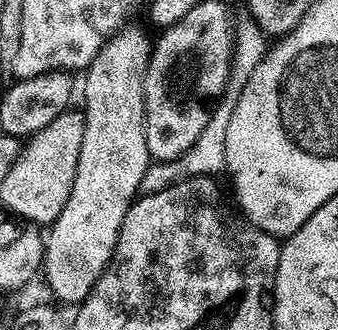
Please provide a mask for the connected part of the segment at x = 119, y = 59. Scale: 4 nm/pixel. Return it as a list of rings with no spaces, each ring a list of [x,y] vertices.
[[[124,27],[117,33],[112,33],[108,37],[107,42],[99,49],[99,54],[91,60],[90,65],[85,70],[87,78],[83,81],[83,106],[82,112],[85,114],[85,135],[81,143],[81,155],[77,159],[77,167],[75,168],[75,178],[73,179],[73,187],[69,199],[65,203],[65,207],[61,211],[61,215],[57,215],[57,219],[51,222],[49,232],[45,237],[45,248],[43,251],[43,264],[41,266],[42,276],[47,276],[47,285],[51,288],[51,293],[56,297],[54,300],[68,301],[71,307],[78,306],[79,302],[84,301],[89,295],[89,291],[97,283],[97,279],[105,271],[105,267],[111,262],[111,256],[115,250],[117,243],[117,235],[121,223],[127,214],[127,208],[131,206],[131,202],[135,200],[137,194],[140,192],[143,176],[147,174],[147,167],[149,158],[147,155],[147,140],[145,139],[145,118],[143,115],[143,84],[145,83],[145,75],[147,74],[147,64],[151,58],[151,51],[153,48],[152,38],[147,38],[145,34],[139,29],[130,29]]]

